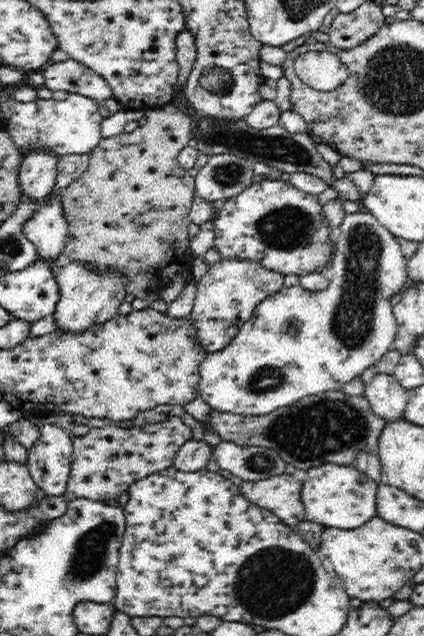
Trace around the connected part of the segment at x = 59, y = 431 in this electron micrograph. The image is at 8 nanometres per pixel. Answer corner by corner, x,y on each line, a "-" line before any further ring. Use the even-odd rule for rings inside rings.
46,424
39,428
39,438
28,449
29,474
34,479
36,487
44,491
45,498
62,498
66,494
70,470
72,470
73,437
67,430
56,424

